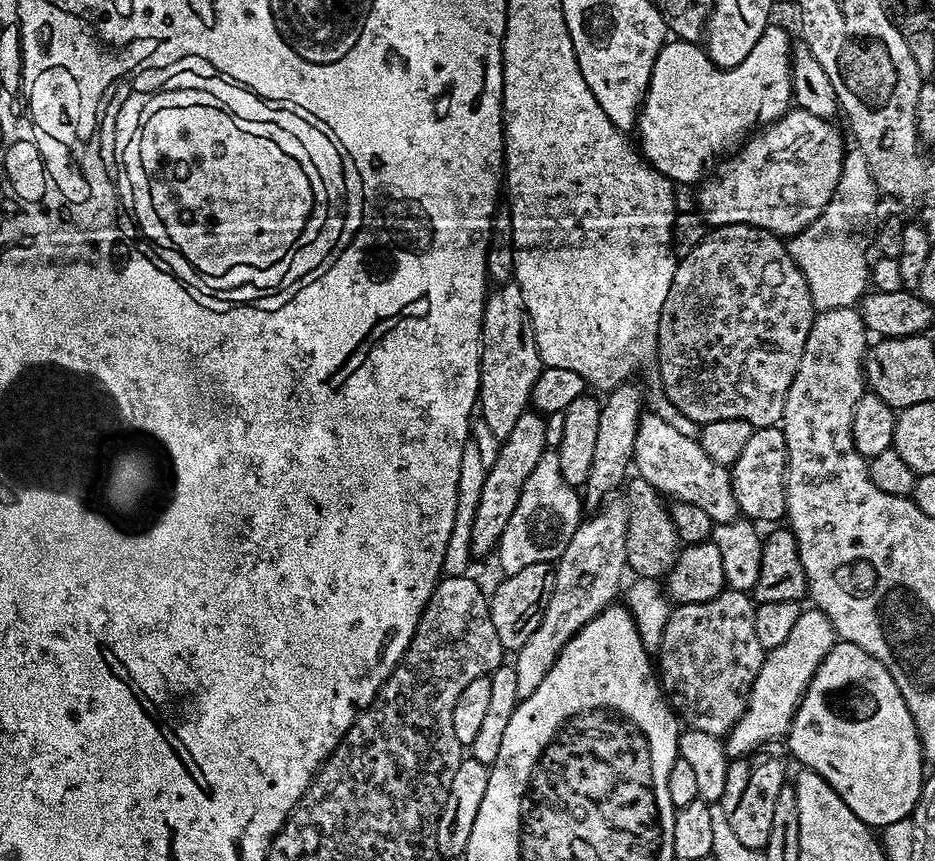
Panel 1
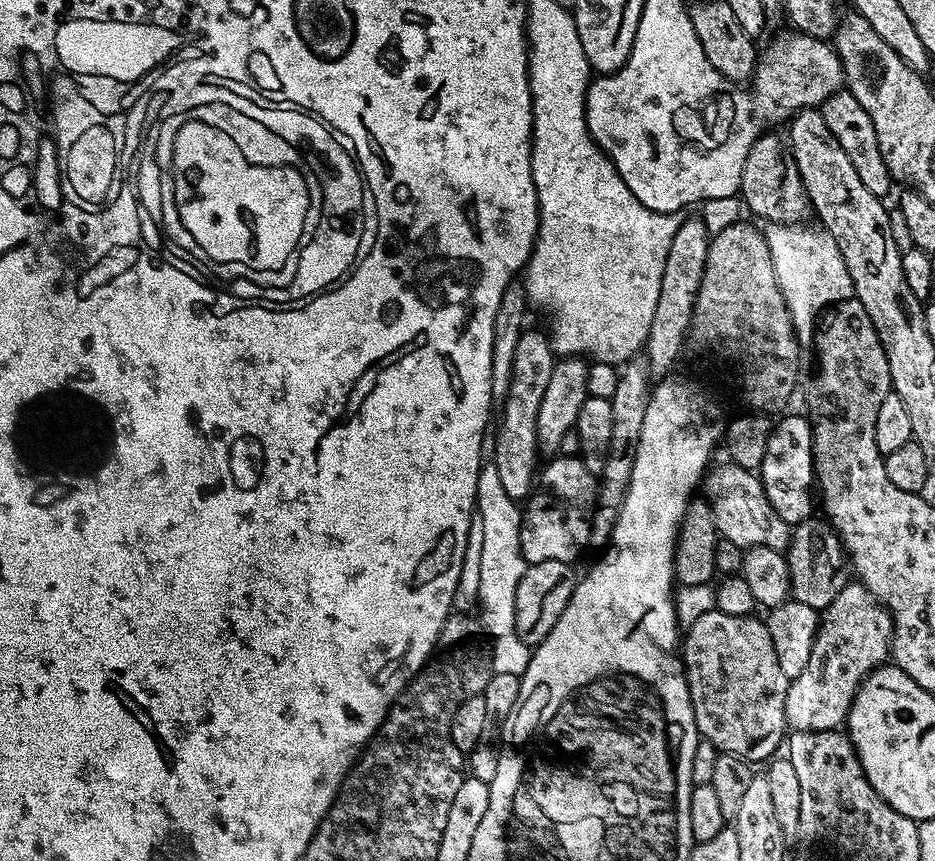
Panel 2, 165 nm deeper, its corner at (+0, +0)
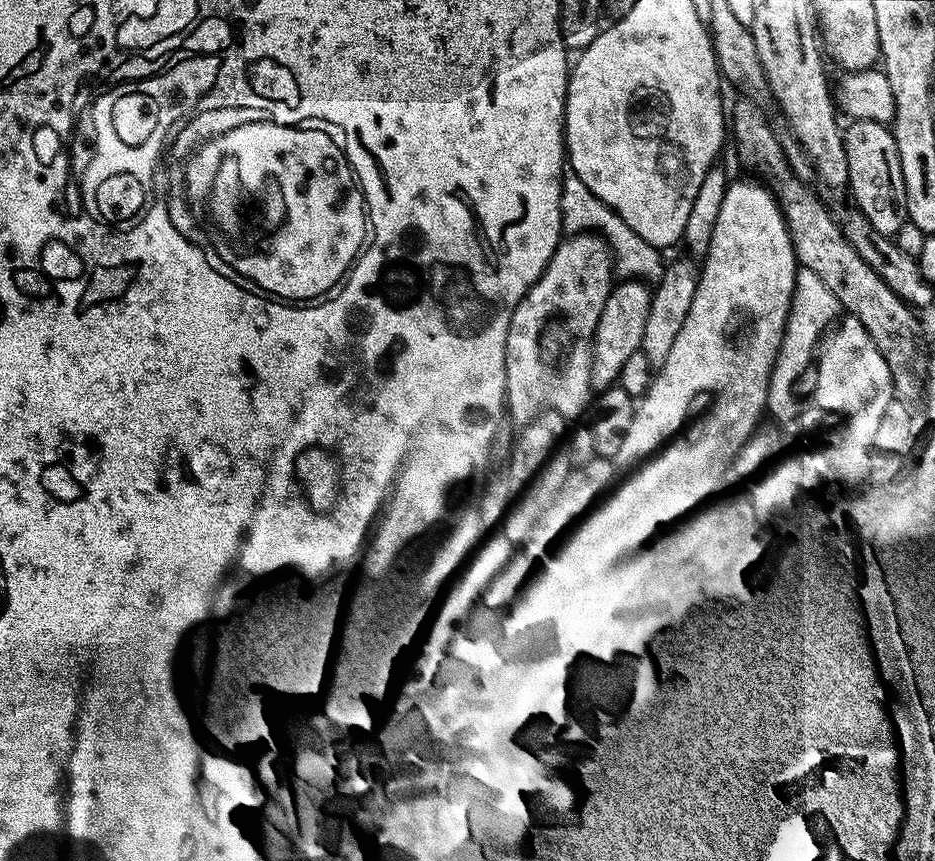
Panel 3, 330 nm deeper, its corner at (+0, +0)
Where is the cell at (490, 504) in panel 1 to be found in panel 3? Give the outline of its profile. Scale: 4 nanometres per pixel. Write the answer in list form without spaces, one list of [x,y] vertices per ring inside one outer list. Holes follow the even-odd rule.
[[[624,278],[613,283],[612,293],[606,298],[606,306],[602,306],[596,332],[592,335],[594,384],[597,389],[613,387],[619,381],[622,366],[626,366],[630,354],[640,351],[646,318],[650,318],[651,302],[652,288],[645,281]]]

